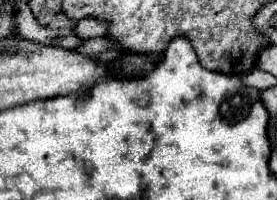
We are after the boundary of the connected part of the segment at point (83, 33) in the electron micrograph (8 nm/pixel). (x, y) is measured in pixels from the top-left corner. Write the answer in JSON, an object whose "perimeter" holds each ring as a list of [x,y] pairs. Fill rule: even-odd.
{"perimeter":[[[82,19],[76,23],[74,27],[74,33],[78,39],[86,41],[86,39],[92,39],[92,37],[102,37],[106,35],[106,29],[108,29],[108,23],[106,21],[100,21],[100,19]]]}

